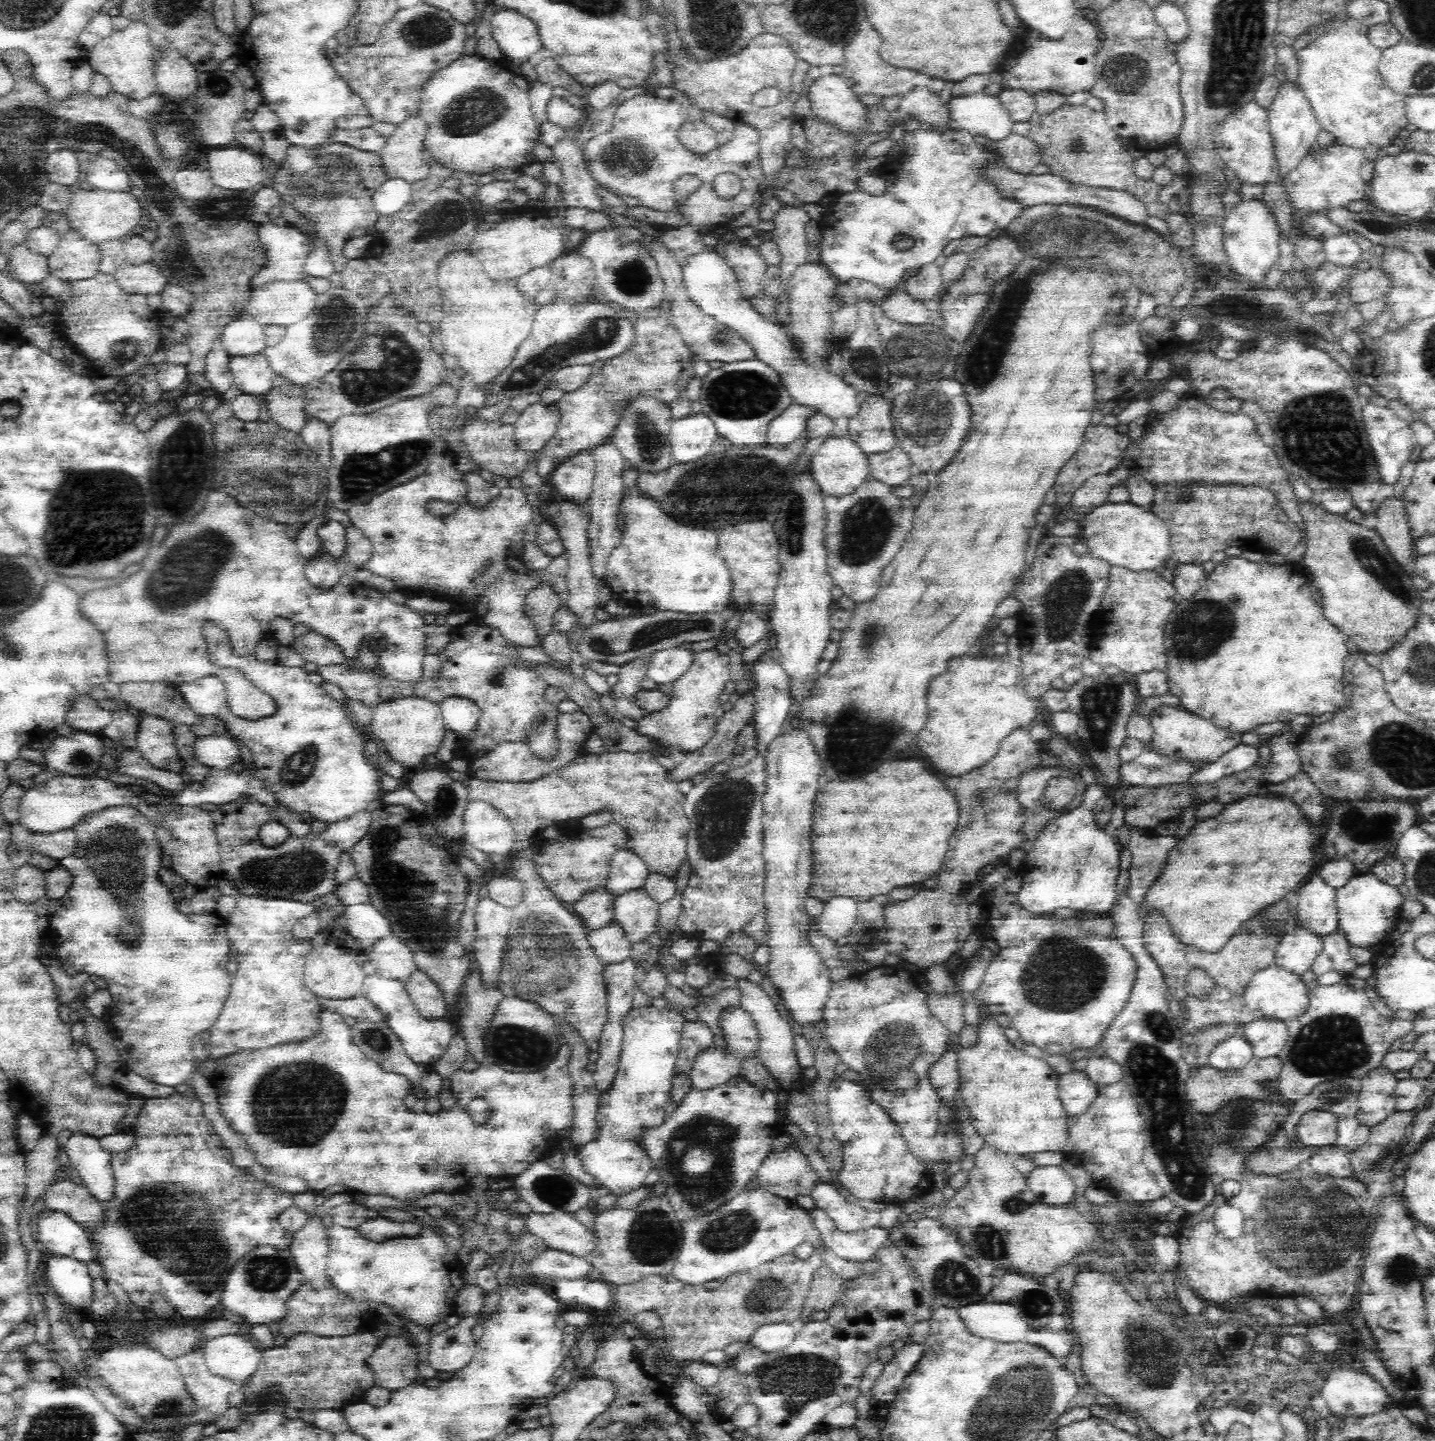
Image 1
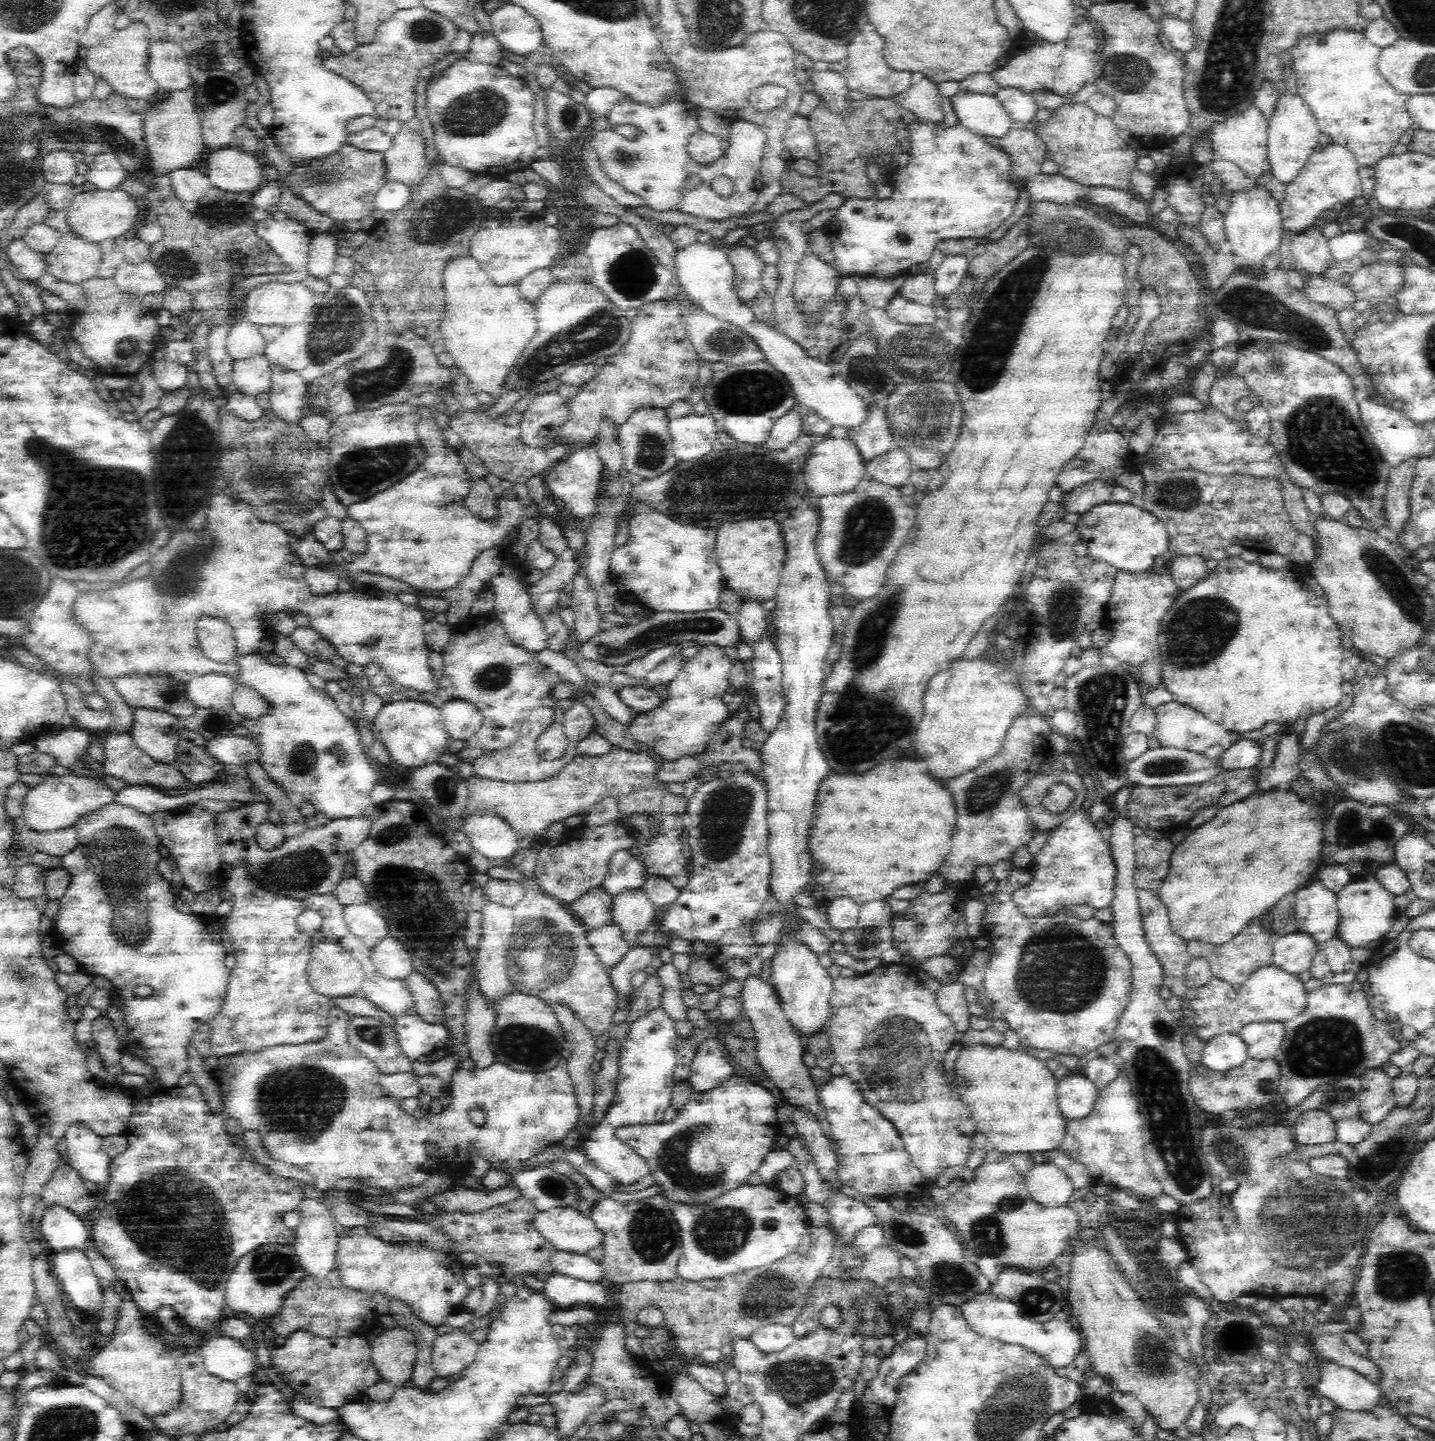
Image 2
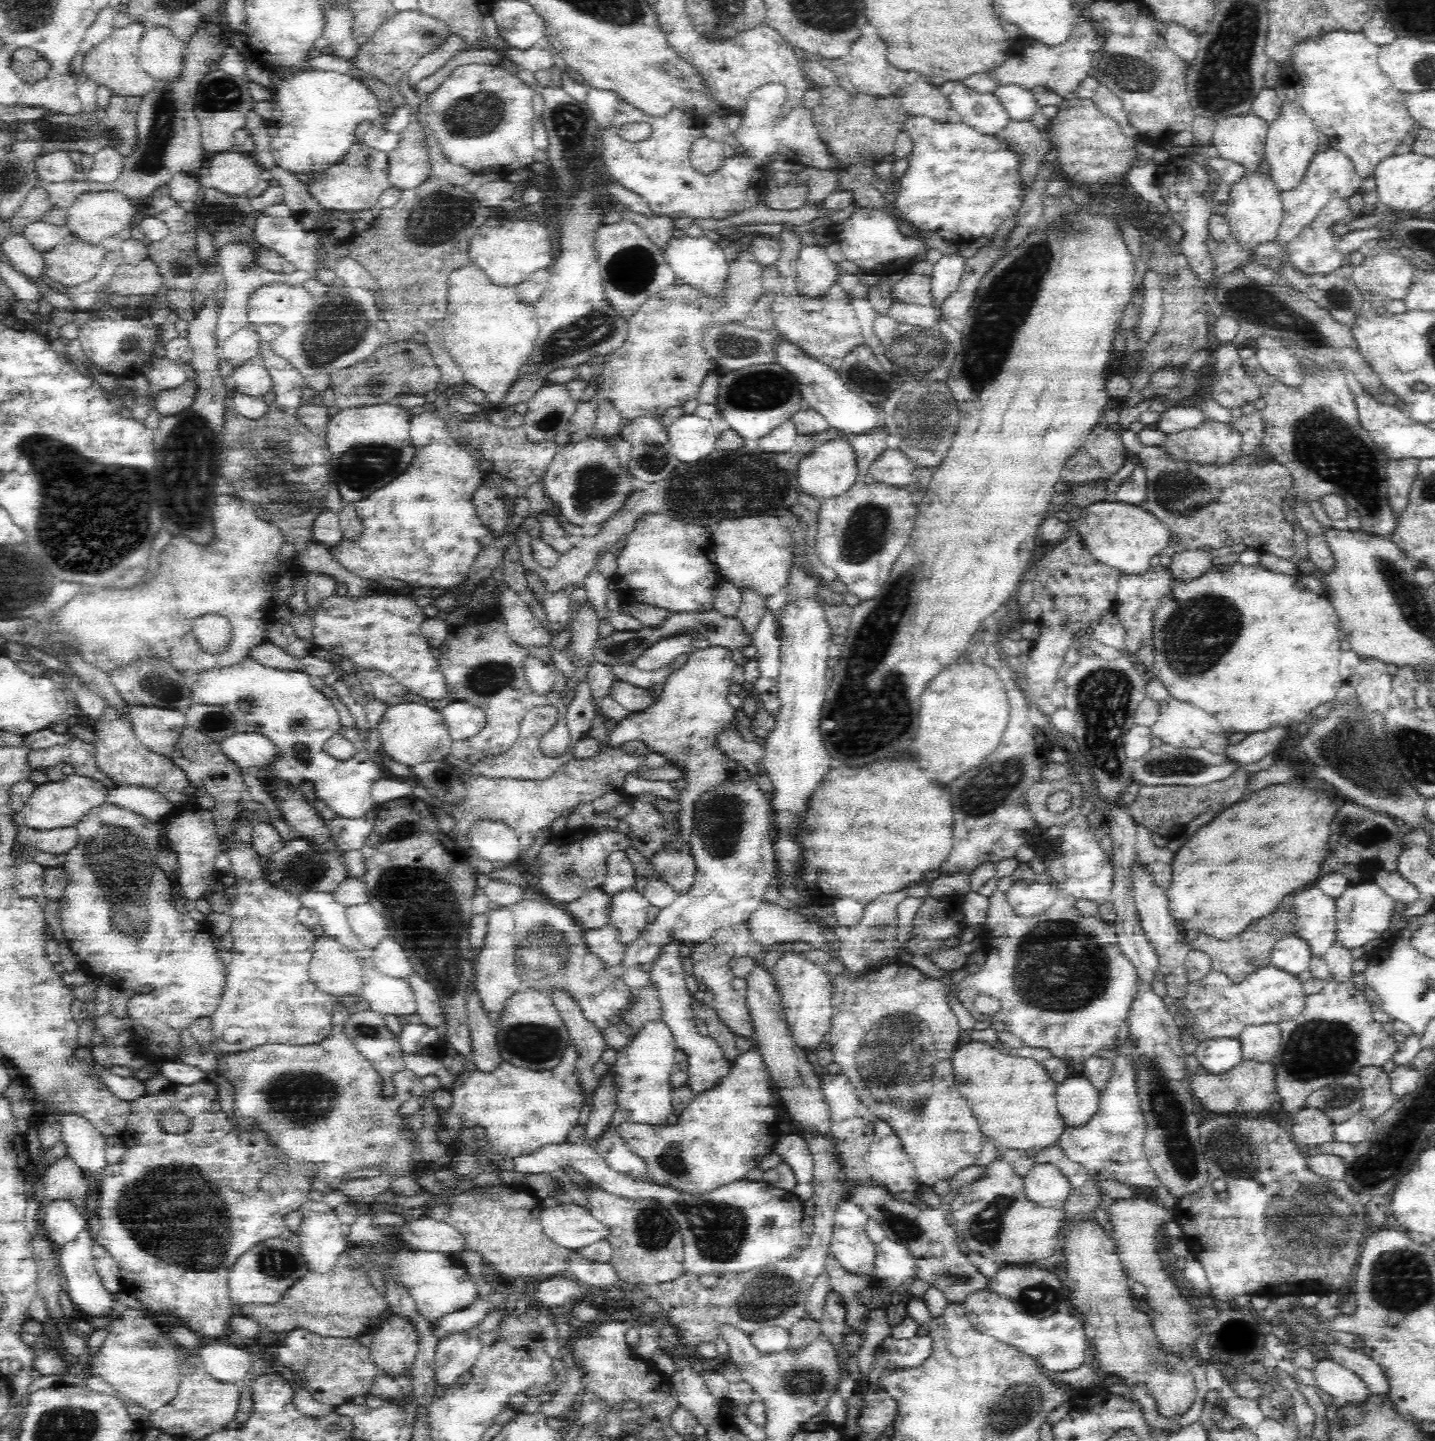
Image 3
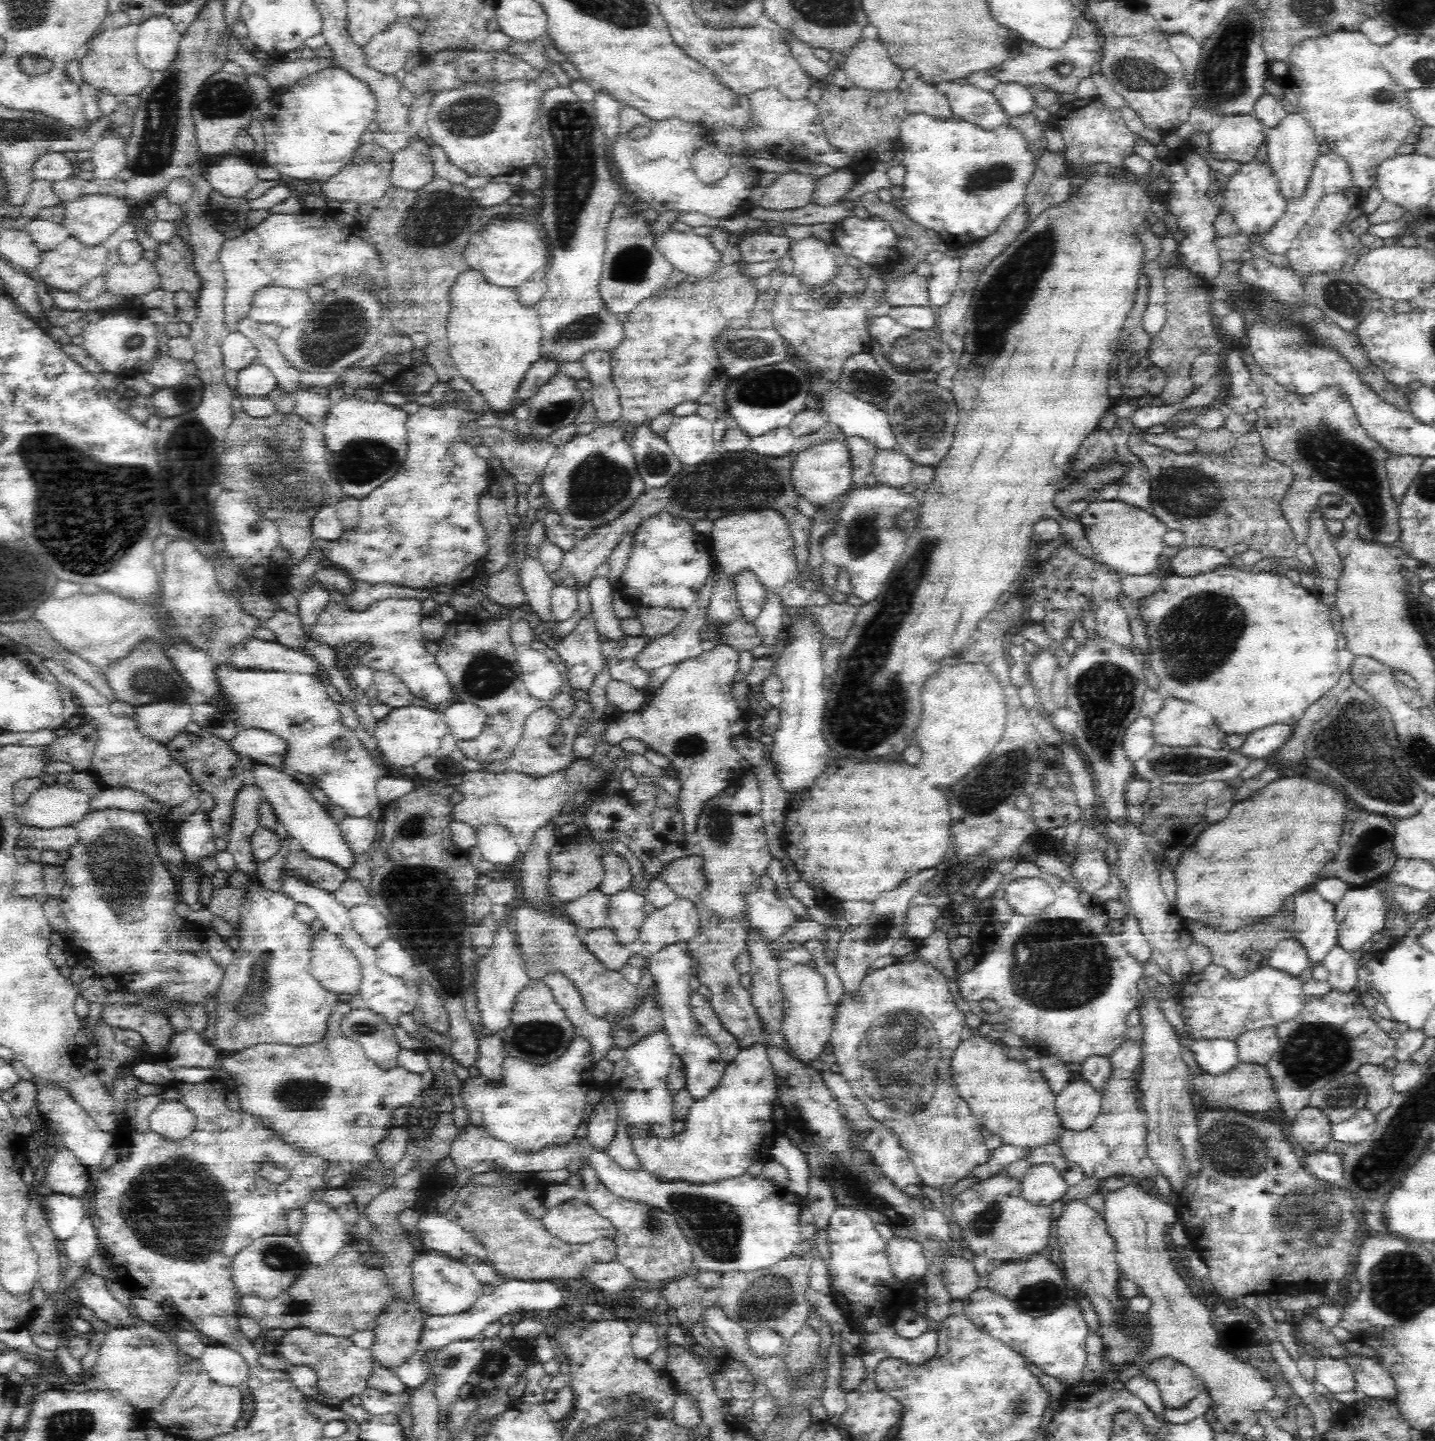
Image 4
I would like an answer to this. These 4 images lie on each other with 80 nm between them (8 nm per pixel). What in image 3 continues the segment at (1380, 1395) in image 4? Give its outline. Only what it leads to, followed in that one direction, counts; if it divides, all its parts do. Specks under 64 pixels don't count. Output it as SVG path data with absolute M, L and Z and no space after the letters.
M1328 1343L1328 1354L1325 1355L1325 1358L1334 1359L1356 1373L1372 1395L1388 1395L1390 1381L1388 1381L1386 1373L1375 1360L1360 1350L1354 1350L1342 1344Z

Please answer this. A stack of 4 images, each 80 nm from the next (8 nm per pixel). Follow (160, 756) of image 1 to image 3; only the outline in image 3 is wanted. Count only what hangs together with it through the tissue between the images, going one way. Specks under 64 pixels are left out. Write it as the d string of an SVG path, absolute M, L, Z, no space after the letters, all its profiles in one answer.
M129 706L127 718L142 743L168 757L186 726L186 711L162 706Z

